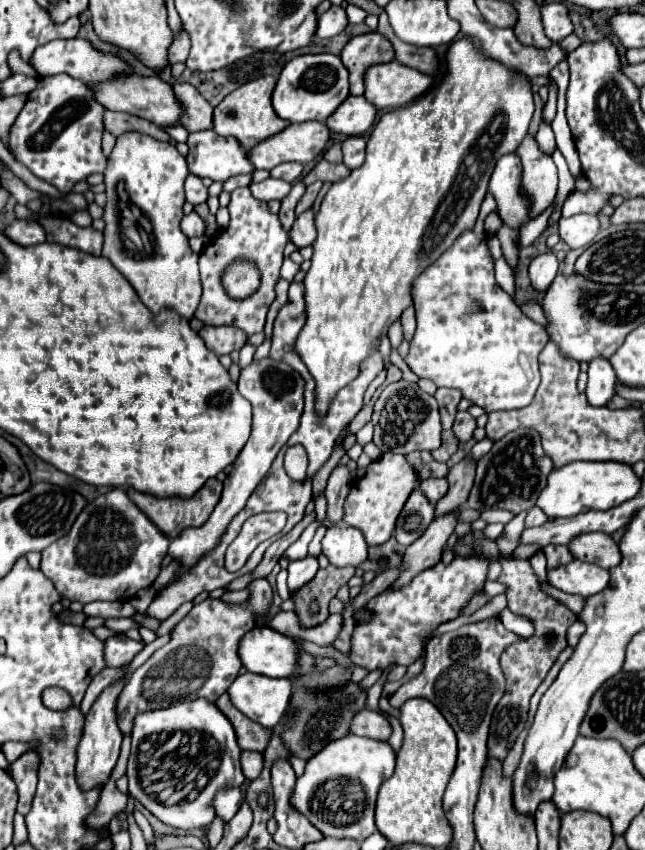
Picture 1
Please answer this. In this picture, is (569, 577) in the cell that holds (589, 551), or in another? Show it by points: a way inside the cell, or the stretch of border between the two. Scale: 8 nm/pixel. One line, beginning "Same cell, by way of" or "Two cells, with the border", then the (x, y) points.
Two cells, with the border (576, 559), (581, 560), (581, 562), (596, 564), (598, 567), (609, 569)

